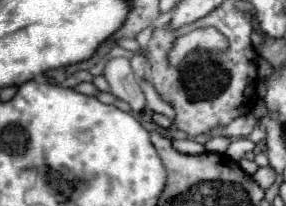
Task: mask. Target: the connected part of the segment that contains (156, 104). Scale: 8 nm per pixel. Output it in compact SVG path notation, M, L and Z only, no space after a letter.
M139 80L139 82L141 82L141 90L143 90L145 98L147 98L147 106L149 106L153 112L159 112L159 114L165 114L165 116L173 118L175 112L171 110L171 106L167 106L167 102L163 102L163 100L159 98L159 94L157 94L155 88L151 86L151 82L149 82L149 80Z

